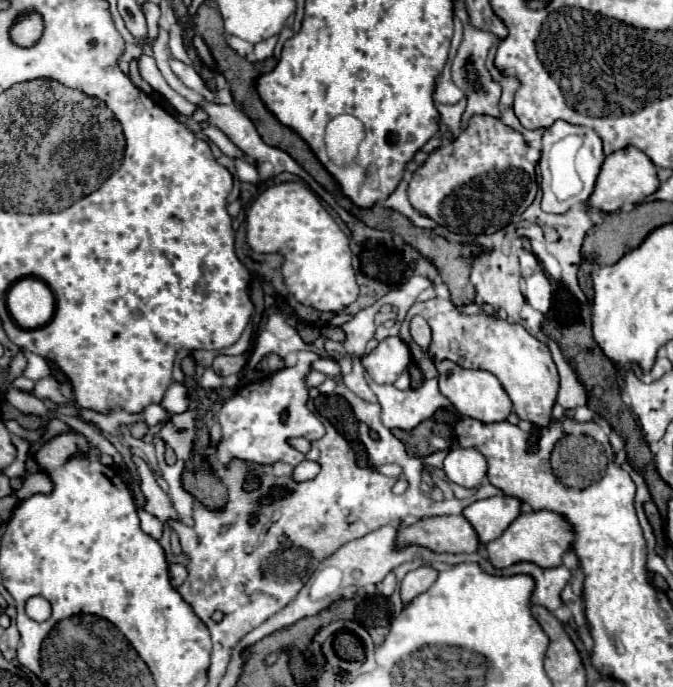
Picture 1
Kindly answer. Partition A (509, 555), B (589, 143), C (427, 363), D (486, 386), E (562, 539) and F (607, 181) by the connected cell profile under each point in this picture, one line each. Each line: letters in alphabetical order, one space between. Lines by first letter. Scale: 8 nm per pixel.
A E
B
C
D
F

